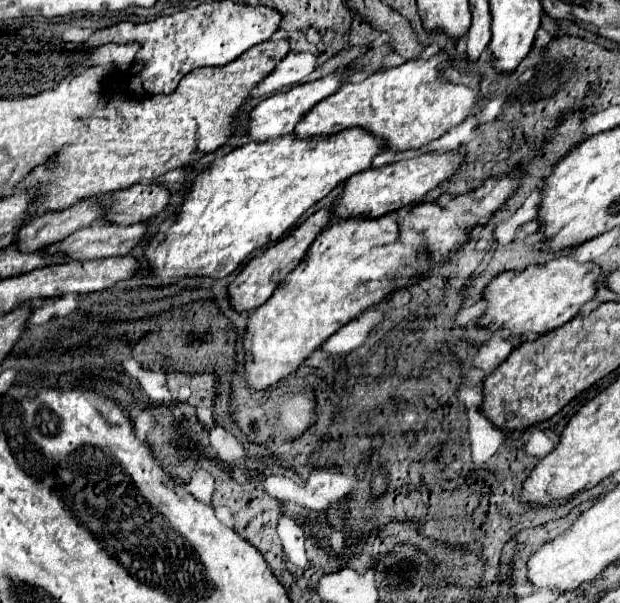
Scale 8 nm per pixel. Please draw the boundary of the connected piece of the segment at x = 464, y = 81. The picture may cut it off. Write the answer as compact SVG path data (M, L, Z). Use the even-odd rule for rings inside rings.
M436 54L428 60L408 60L392 70L382 70L358 84L346 82L336 94L318 102L296 124L294 136L304 140L312 136L332 136L346 128L364 128L388 144L388 150L414 150L440 138L450 128L464 122L480 96L480 78L460 74L448 66L448 58Z

